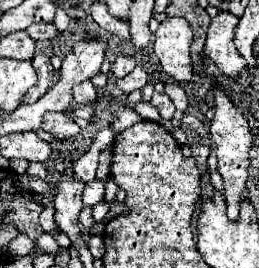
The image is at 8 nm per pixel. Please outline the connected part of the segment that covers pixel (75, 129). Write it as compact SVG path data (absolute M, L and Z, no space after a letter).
M48 112L42 120L42 130L52 134L56 140L68 140L80 132L80 126L66 112Z

